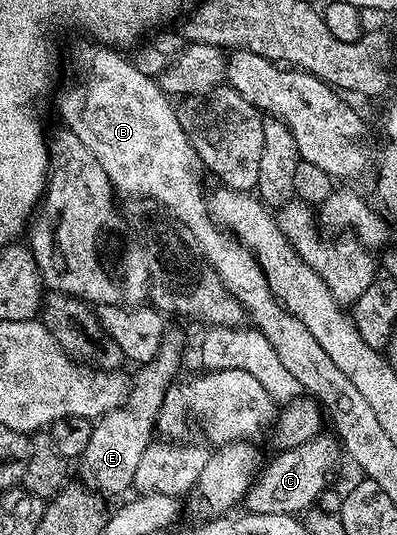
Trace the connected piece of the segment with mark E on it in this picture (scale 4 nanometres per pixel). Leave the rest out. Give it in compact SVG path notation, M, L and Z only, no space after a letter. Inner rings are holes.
M171 339L164 340L155 358L140 369L143 370L130 382L127 400L119 408L94 422L93 435L89 438L85 451L77 459L78 480L96 493L123 493L134 486L137 463L141 463L145 447L153 440L151 432L155 429L155 420L163 413L163 397L177 377L175 372L179 369L178 343Z

